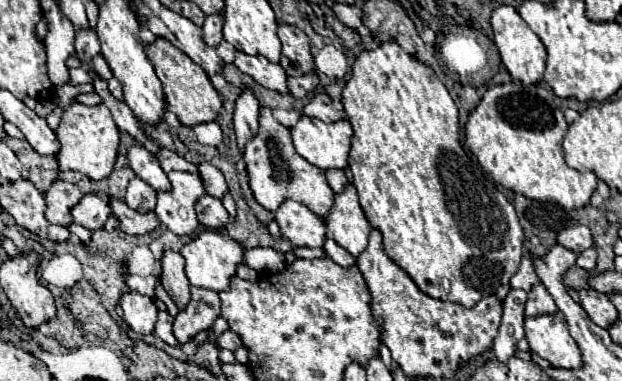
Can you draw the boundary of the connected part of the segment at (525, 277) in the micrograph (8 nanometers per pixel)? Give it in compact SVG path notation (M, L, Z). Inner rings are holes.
M528 256L522 258L522 264L518 268L518 272L512 276L510 280L510 286L512 288L522 288L526 292L532 290L532 286L538 284L538 276L534 274L534 268L532 268L532 260Z

